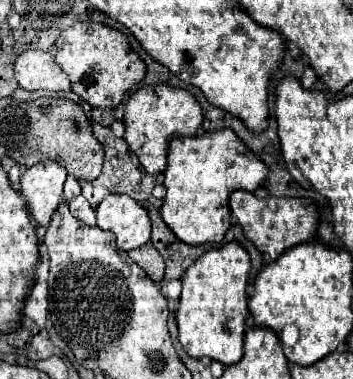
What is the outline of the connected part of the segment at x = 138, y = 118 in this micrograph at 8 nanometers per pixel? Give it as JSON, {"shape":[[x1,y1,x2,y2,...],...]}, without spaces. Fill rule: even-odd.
{"shape":[[153,85,137,89,125,107,125,141,131,151,139,157,139,163,149,175,163,173,167,169,167,147,173,137,193,137,203,125,203,111,197,99,177,87,169,85]]}

